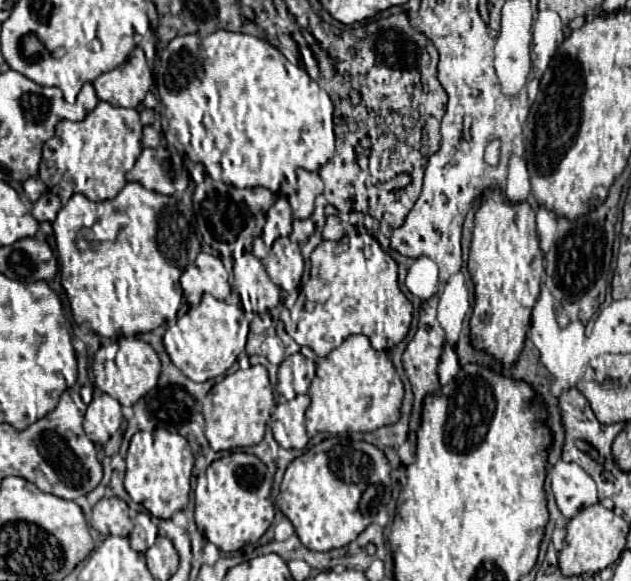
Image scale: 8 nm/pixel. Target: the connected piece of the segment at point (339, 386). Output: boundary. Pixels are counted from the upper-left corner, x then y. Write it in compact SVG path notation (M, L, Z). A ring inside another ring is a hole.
M356 334L348 336L318 364L308 396L308 436L314 436L316 432L372 432L376 428L398 422L404 386L392 366L392 360L384 352L374 350L366 336Z

